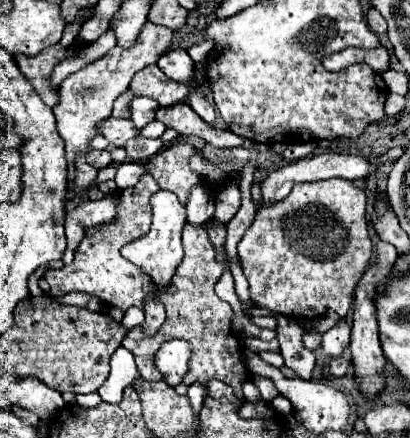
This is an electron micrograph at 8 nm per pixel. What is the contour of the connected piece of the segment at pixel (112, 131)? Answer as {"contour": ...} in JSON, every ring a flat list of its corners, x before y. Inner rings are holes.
{"contour":[[106,118,102,126,98,126,98,134,102,134,110,144,122,148,132,136,136,136,136,128,132,126,130,120,120,120,120,118]]}

